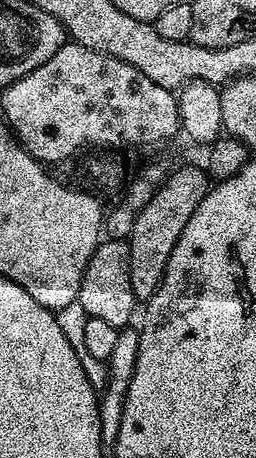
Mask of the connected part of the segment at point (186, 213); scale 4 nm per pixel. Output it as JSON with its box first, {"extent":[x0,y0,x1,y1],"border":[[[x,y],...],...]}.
{"extent":[128,165,212,302],"border":[[[186,165],[183,169],[176,170],[171,177],[169,174],[158,186],[154,197],[148,199],[139,213],[135,213],[128,244],[132,291],[139,302],[149,301],[156,287],[160,287],[164,271],[168,267],[168,259],[172,255],[172,247],[176,247],[176,239],[180,239],[180,231],[184,231],[188,219],[192,219],[192,211],[200,207],[211,188],[212,181],[205,168],[197,169],[194,165]]]}

